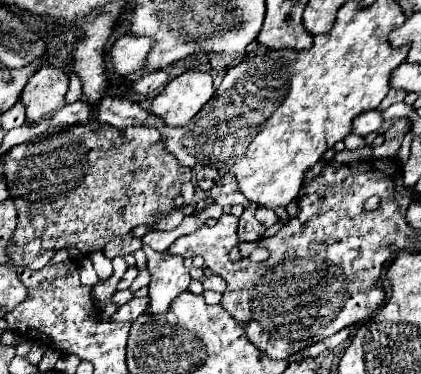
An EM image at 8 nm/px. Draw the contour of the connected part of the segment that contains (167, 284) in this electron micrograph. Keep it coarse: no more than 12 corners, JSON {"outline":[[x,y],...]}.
{"outline":[[147,255],[149,313],[165,313],[187,291],[183,257]]}

